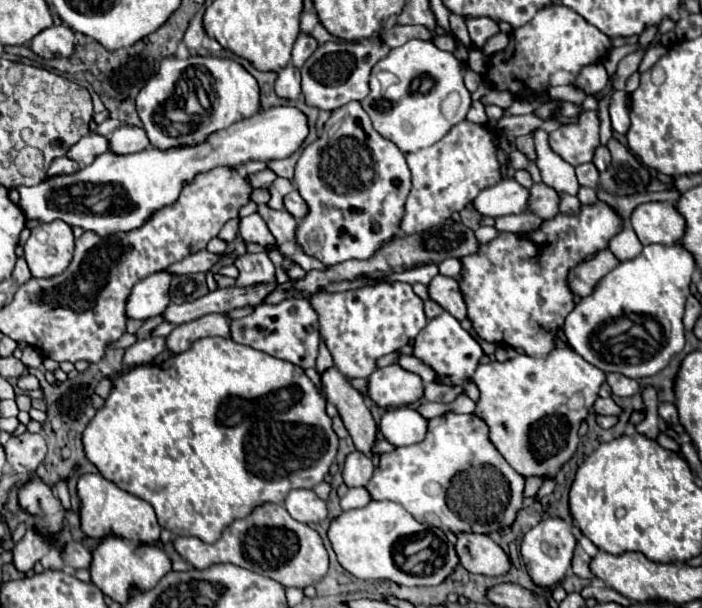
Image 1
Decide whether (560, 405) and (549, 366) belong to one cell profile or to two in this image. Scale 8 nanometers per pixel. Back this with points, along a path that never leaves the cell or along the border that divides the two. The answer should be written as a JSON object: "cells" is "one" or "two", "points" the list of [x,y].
{"cells":"one","points":[[545,394]]}

